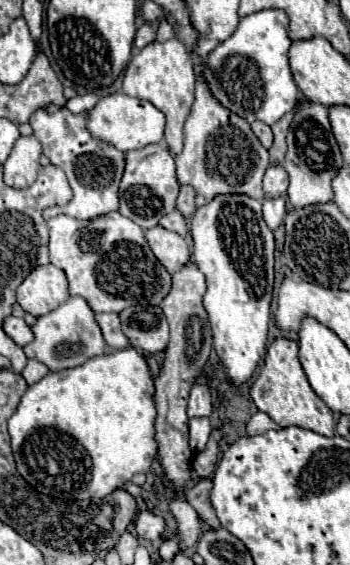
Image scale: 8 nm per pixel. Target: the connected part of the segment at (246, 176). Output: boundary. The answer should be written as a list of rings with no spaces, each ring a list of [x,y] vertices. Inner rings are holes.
[[[197,63],[195,65],[195,75],[197,75],[195,105],[191,115],[185,121],[183,151],[175,155],[177,181],[179,185],[191,185],[195,193],[203,195],[207,201],[219,193],[245,193],[249,197],[261,199],[263,197],[261,181],[263,181],[265,169],[269,167],[269,153],[253,135],[245,119],[227,111],[211,97],[201,77],[201,71],[203,71],[203,65]],[[235,129],[237,129],[237,137],[235,137]]]

